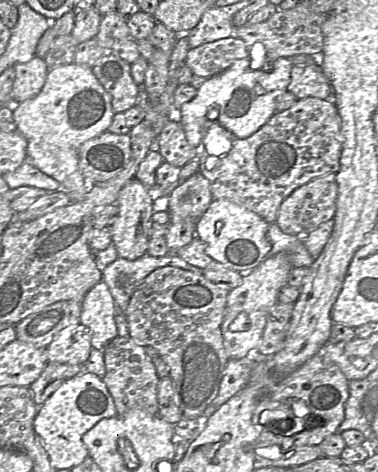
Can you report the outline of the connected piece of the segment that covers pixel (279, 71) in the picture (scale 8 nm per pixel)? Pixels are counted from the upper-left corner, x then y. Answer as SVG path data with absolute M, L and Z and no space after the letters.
M244 58L237 60L223 72L207 78L198 88L195 97L177 109L177 119L188 143L198 149L212 121L216 121L239 139L251 136L276 113L276 99L287 92L292 67L289 58L278 58L269 71L252 69L249 58Z

